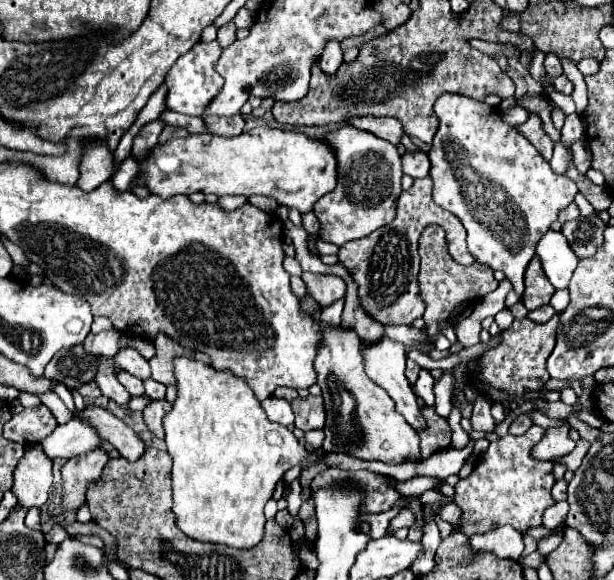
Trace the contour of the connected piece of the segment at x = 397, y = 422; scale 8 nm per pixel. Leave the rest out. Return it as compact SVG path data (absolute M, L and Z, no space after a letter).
M306 297L300 301L300 309L304 315L312 317L320 325L320 343L314 359L314 369L318 373L318 385L322 389L322 399L326 407L326 425L324 425L324 445L328 451L342 451L358 459L378 459L384 463L404 463L418 461L418 433L398 415L394 407L394 399L378 387L364 371L362 355L360 355L360 339L354 331L346 331L342 325L328 325L320 319L322 307L314 303L314 299Z

